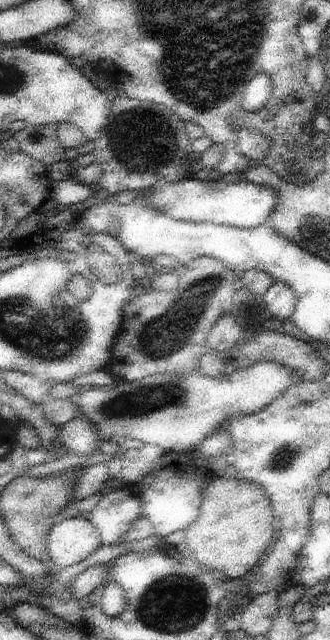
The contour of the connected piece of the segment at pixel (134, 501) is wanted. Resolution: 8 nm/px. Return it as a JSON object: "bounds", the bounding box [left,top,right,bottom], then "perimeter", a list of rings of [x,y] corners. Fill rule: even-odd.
{"bounds":[89,486,143,547],"perimeter":[[[123,486],[105,493],[89,514],[89,519],[99,531],[103,546],[107,547],[119,546],[125,533],[142,516],[143,505],[139,497]]]}

